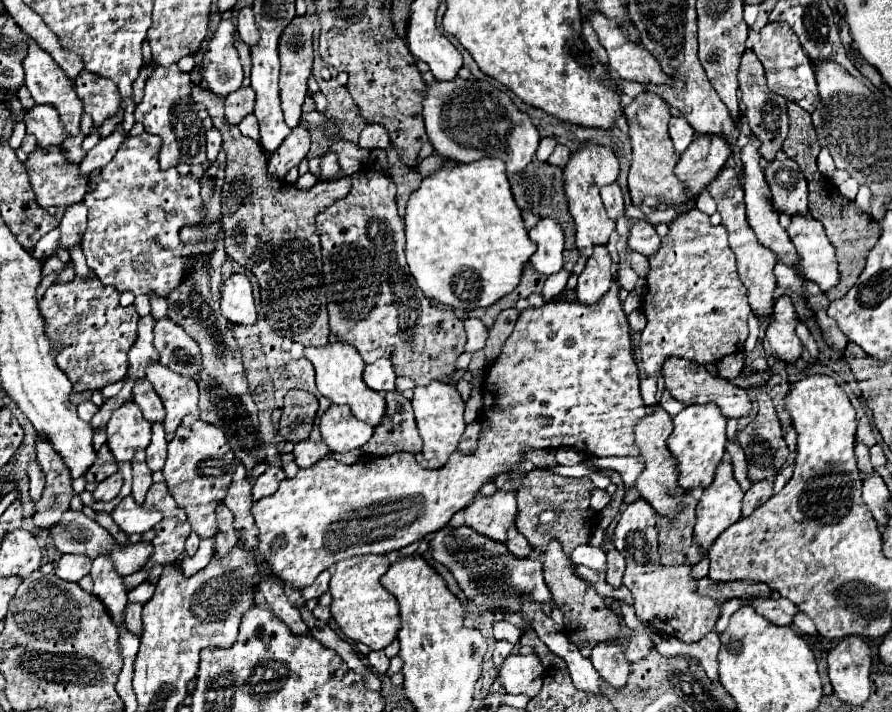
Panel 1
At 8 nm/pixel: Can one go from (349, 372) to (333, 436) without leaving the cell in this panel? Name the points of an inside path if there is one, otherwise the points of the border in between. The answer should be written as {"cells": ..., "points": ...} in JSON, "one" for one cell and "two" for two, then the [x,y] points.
{"cells":"two","points":[[332,403],[348,405],[351,408],[352,414],[358,420],[369,422],[375,427]]}

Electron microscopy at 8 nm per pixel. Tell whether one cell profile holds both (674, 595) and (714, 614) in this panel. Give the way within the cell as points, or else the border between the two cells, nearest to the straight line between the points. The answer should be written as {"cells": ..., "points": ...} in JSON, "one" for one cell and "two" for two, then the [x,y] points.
{"cells":"one","points":[[694,603]]}

